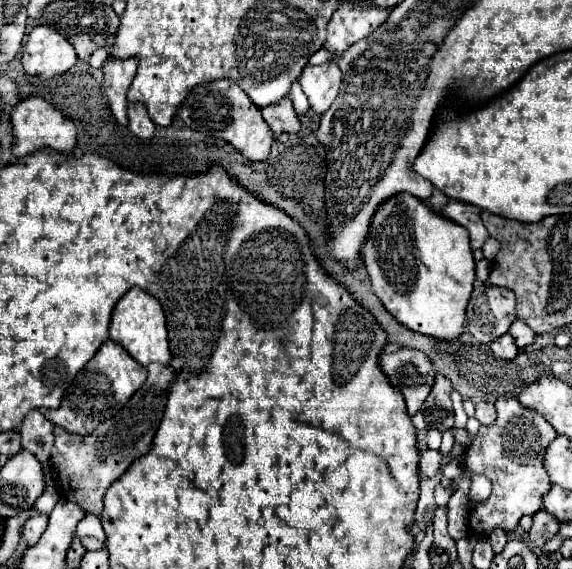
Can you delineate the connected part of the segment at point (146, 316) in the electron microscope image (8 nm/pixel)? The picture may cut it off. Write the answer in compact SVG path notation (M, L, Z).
M132 287L114 307L112 321L110 321L110 339L122 345L140 365L148 367L150 363L170 363L172 355L168 349L168 333L164 311L160 303L144 293L138 287Z

